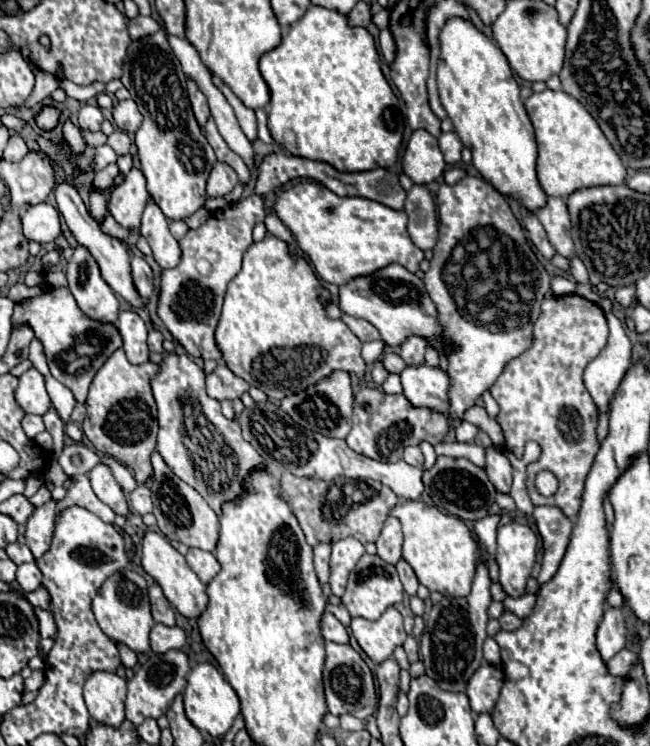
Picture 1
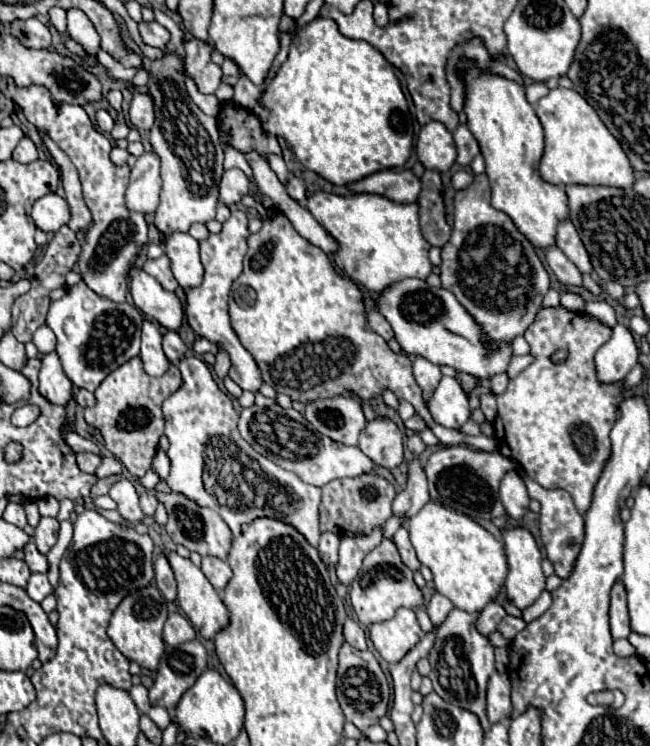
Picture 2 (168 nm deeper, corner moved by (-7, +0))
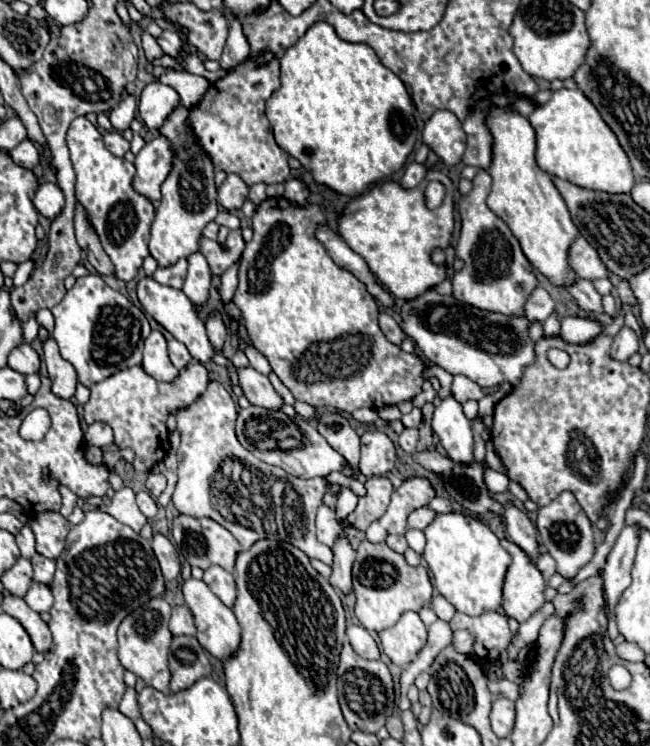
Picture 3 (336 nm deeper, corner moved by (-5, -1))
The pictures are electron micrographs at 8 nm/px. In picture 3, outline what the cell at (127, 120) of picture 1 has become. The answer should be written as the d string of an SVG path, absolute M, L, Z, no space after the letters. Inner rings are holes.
M161 82L147 84L139 96L139 118L149 130L157 130L179 104L179 94L173 88Z

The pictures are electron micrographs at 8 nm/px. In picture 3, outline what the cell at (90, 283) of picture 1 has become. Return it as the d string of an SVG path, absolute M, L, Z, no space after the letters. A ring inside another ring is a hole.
M77 116L71 122L65 142L71 152L73 170L77 176L75 196L85 206L89 220L103 244L103 250L107 252L115 266L115 278L129 282L135 278L135 274L143 266L145 256L149 254L147 242L155 208L147 198L143 198L131 188L135 166L125 158L113 156L105 148L101 132L85 116Z

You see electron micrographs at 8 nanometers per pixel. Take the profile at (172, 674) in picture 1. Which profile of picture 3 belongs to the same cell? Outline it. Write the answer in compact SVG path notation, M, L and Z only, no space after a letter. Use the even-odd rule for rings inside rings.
M175 636L169 650L169 692L181 692L193 686L201 676L211 674L207 652L201 648L195 636Z

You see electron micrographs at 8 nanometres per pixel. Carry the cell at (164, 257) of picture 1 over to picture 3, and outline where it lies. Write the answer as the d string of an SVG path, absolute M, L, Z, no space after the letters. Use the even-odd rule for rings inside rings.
M193 252L187 256L187 278L183 284L185 296L195 302L195 304L205 304L209 298L209 288L211 288L211 272L205 256L201 252Z

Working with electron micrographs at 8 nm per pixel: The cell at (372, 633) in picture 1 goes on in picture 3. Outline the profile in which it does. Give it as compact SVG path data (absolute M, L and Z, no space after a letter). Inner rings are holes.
M405 612L399 622L379 632L381 648L397 666L407 666L427 640L427 630L417 612Z

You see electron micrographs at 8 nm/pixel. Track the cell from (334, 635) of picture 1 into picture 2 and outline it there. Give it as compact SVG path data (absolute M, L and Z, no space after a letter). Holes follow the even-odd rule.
M347 619L343 633L345 633L345 641L347 641L351 647L361 649L361 651L367 649L367 635L365 635L365 631L359 627L359 623L355 623L353 619Z

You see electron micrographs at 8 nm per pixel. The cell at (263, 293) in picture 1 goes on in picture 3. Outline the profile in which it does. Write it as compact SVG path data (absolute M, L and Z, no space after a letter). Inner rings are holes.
M267 198L267 200L263 200L257 206L257 210L255 210L255 214L253 214L251 220L253 220L253 240L247 242L247 246L245 246L245 250L241 254L241 260L239 260L239 286L237 286L237 292L233 296L233 302L235 302L235 306L241 312L241 318L243 318L243 324L247 328L251 344L269 360L271 370L291 390L291 394L295 396L295 400L307 402L307 404L311 404L315 408L331 408L331 410L341 410L341 412L349 412L349 414L355 412L357 408L379 410L379 408L383 408L387 404L399 404L403 400L413 400L421 392L421 384L423 384L421 370L425 368L425 362L417 354L407 354L399 346L391 344L385 338L385 334L377 326L377 314L379 314L379 310L377 310L375 298L367 292L367 288L365 288L365 284L361 280L357 280L351 272L339 268L329 258L329 254L323 250L323 246L315 238L315 226L325 222L319 206L315 206L315 204L293 206L285 198Z

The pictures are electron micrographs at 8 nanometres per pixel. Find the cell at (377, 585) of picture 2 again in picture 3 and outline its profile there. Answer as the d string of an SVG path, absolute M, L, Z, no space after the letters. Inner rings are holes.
M363 540L353 562L353 592L355 592L355 616L369 630L379 632L393 626L407 610L419 612L429 604L433 586L423 566L409 566L405 558L393 552L385 542L371 544Z

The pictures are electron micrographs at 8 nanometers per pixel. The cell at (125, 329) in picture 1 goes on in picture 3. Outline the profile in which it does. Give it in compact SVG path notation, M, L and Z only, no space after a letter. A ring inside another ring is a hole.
M151 330L143 348L143 370L155 380L169 382L177 376L177 368L167 356L167 344L159 330Z

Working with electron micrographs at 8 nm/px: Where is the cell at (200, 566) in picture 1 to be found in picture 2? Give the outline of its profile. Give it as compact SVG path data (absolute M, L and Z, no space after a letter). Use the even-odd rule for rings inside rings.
M203 557L203 573L217 591L223 591L231 579L231 567L217 557Z

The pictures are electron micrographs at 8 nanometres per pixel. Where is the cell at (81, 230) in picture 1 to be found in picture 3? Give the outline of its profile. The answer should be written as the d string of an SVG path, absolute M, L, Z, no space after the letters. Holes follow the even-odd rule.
M145 276L145 278L141 278L139 284L137 284L137 298L139 298L143 310L145 310L153 320L157 320L167 332L171 332L179 342L183 342L195 360L199 360L201 364L205 364L207 360L211 360L213 348L211 348L211 342L209 342L209 338L207 338L205 324L197 318L191 300L189 300L181 290L175 290L175 288L171 288L171 286L163 286L163 284L155 282L153 278Z

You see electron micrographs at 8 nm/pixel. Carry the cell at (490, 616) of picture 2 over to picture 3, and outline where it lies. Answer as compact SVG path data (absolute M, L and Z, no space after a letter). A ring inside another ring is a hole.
M457 630L453 638L455 638L453 644L455 644L455 648L457 648L459 652L471 654L471 648L473 648L473 644L475 644L475 636L471 636L471 632L467 632L467 630Z

